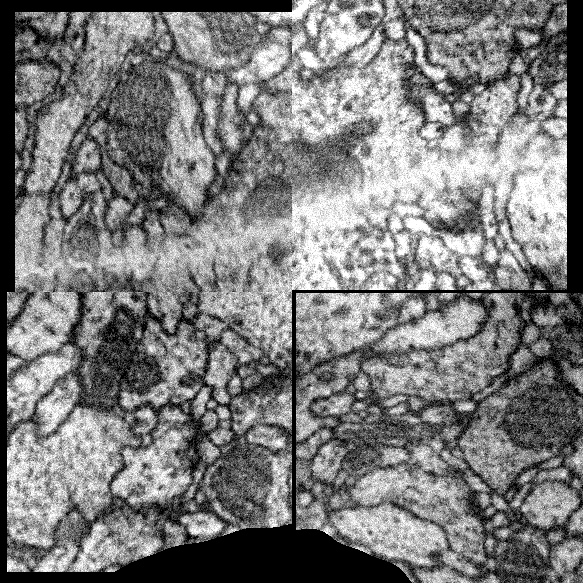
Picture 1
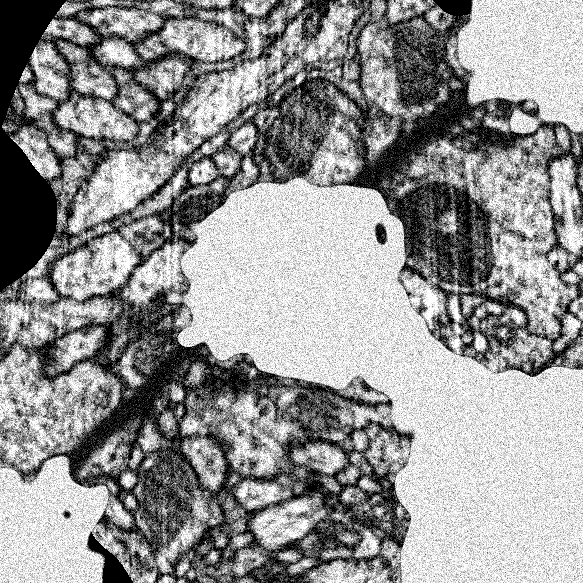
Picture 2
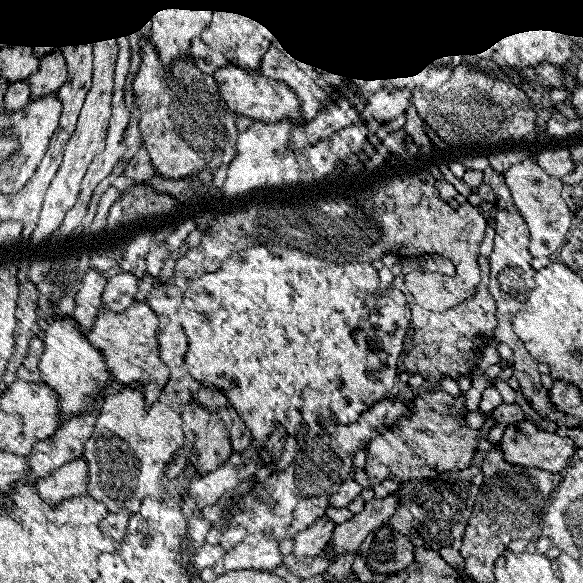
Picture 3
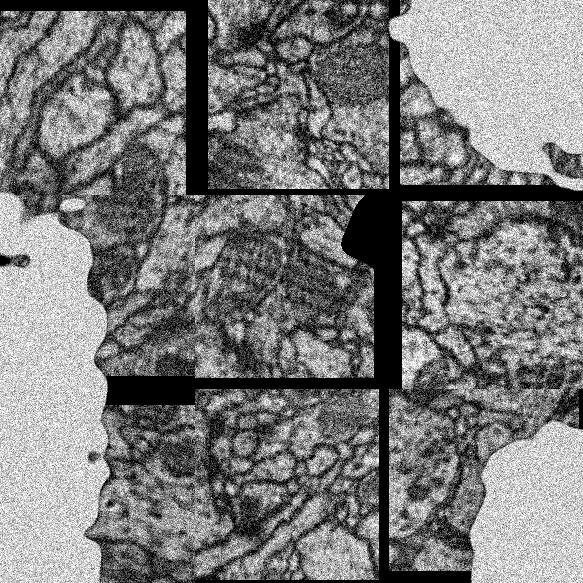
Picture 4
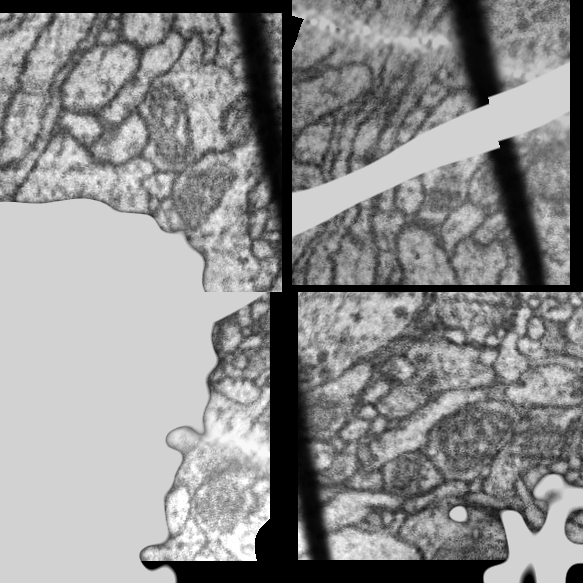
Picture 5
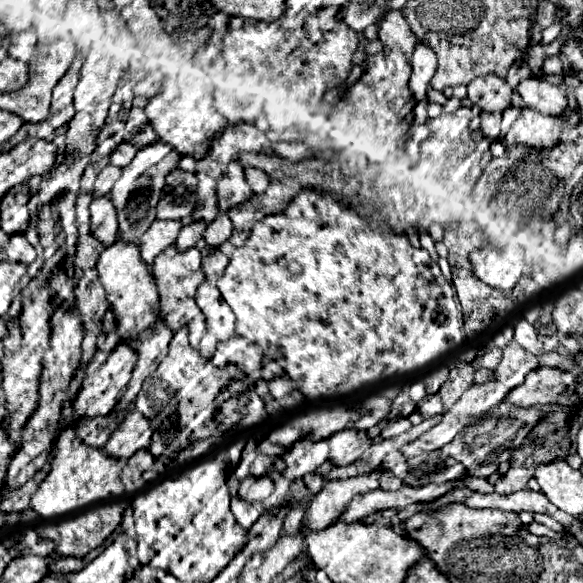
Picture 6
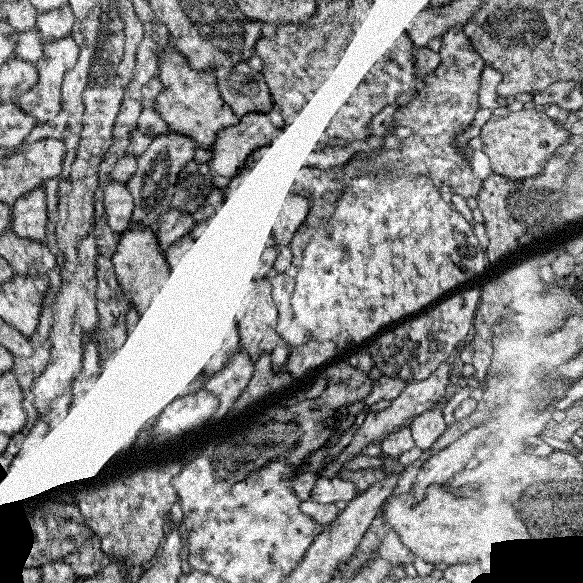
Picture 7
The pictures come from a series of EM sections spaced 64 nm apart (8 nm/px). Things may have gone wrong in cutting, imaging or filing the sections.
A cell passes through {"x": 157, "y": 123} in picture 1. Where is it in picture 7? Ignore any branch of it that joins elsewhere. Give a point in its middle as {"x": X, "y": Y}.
{"x": 191, "y": 106}

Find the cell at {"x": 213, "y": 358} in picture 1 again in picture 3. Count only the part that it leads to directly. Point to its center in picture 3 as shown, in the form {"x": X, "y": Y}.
{"x": 214, "y": 448}

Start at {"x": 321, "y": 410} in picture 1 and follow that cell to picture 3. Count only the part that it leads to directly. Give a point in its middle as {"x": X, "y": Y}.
{"x": 345, "y": 495}

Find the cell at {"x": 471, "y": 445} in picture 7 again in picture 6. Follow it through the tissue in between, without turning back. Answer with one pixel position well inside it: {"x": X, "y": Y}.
{"x": 324, "y": 508}

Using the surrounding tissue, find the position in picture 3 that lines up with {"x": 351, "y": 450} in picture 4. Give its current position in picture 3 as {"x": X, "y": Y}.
{"x": 345, "y": 509}

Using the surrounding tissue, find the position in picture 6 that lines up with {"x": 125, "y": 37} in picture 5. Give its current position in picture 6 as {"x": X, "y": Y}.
{"x": 115, "y": 345}

